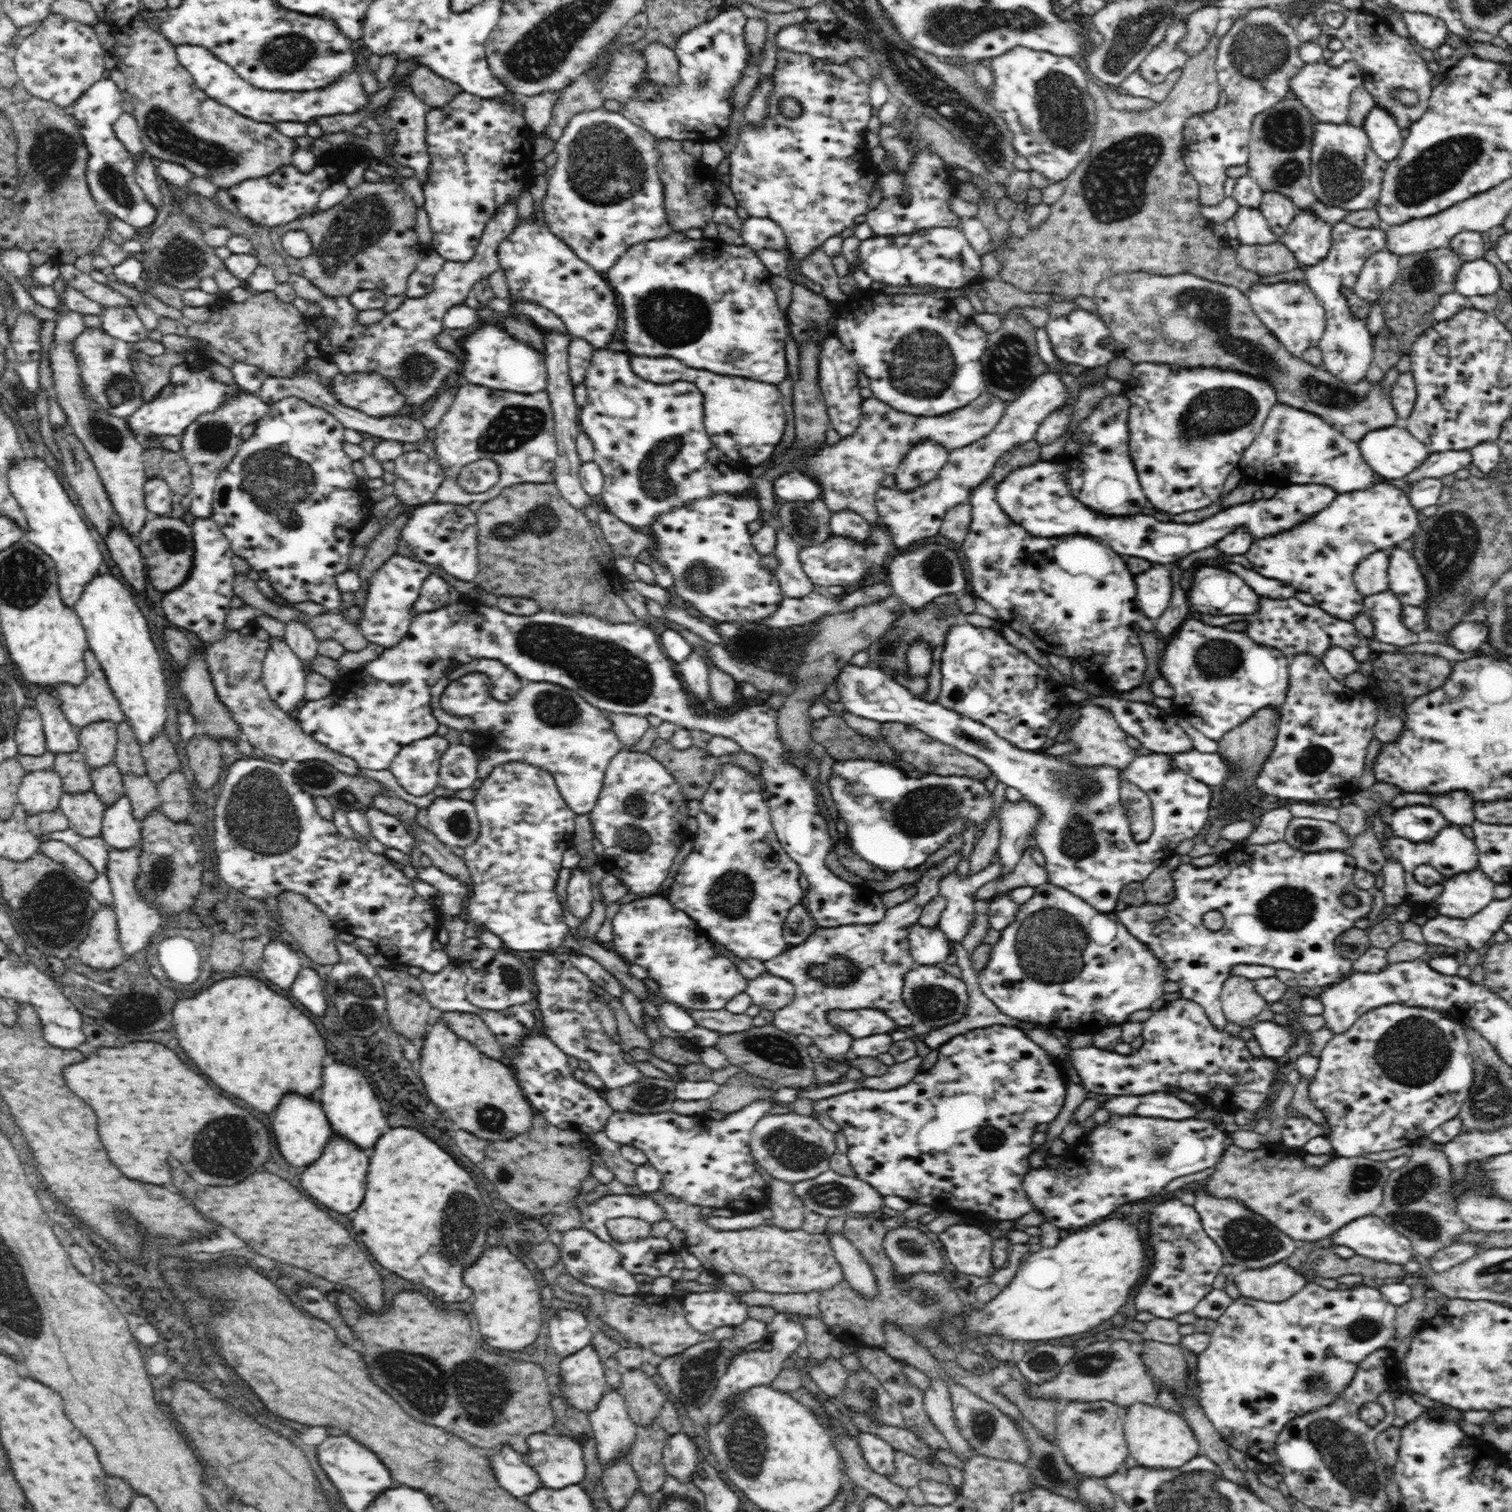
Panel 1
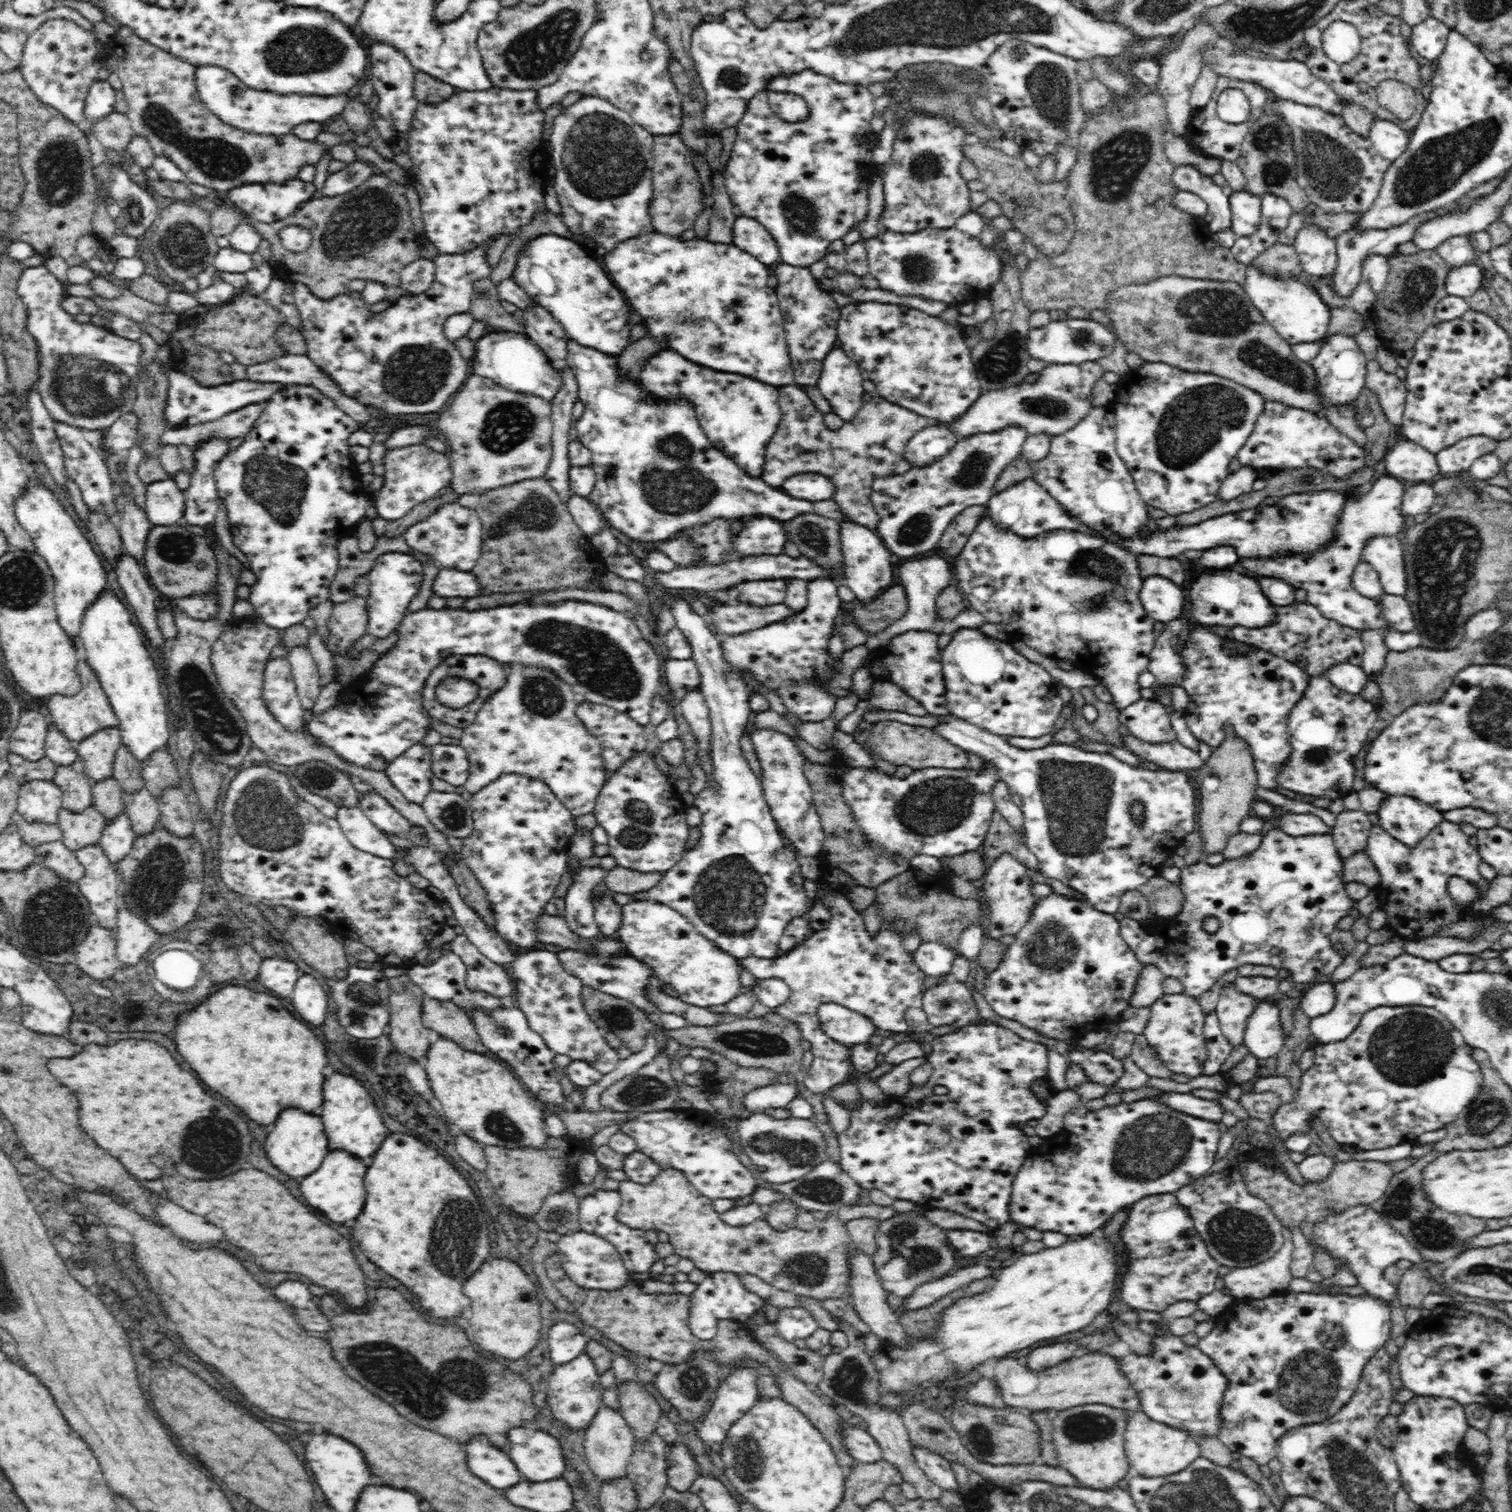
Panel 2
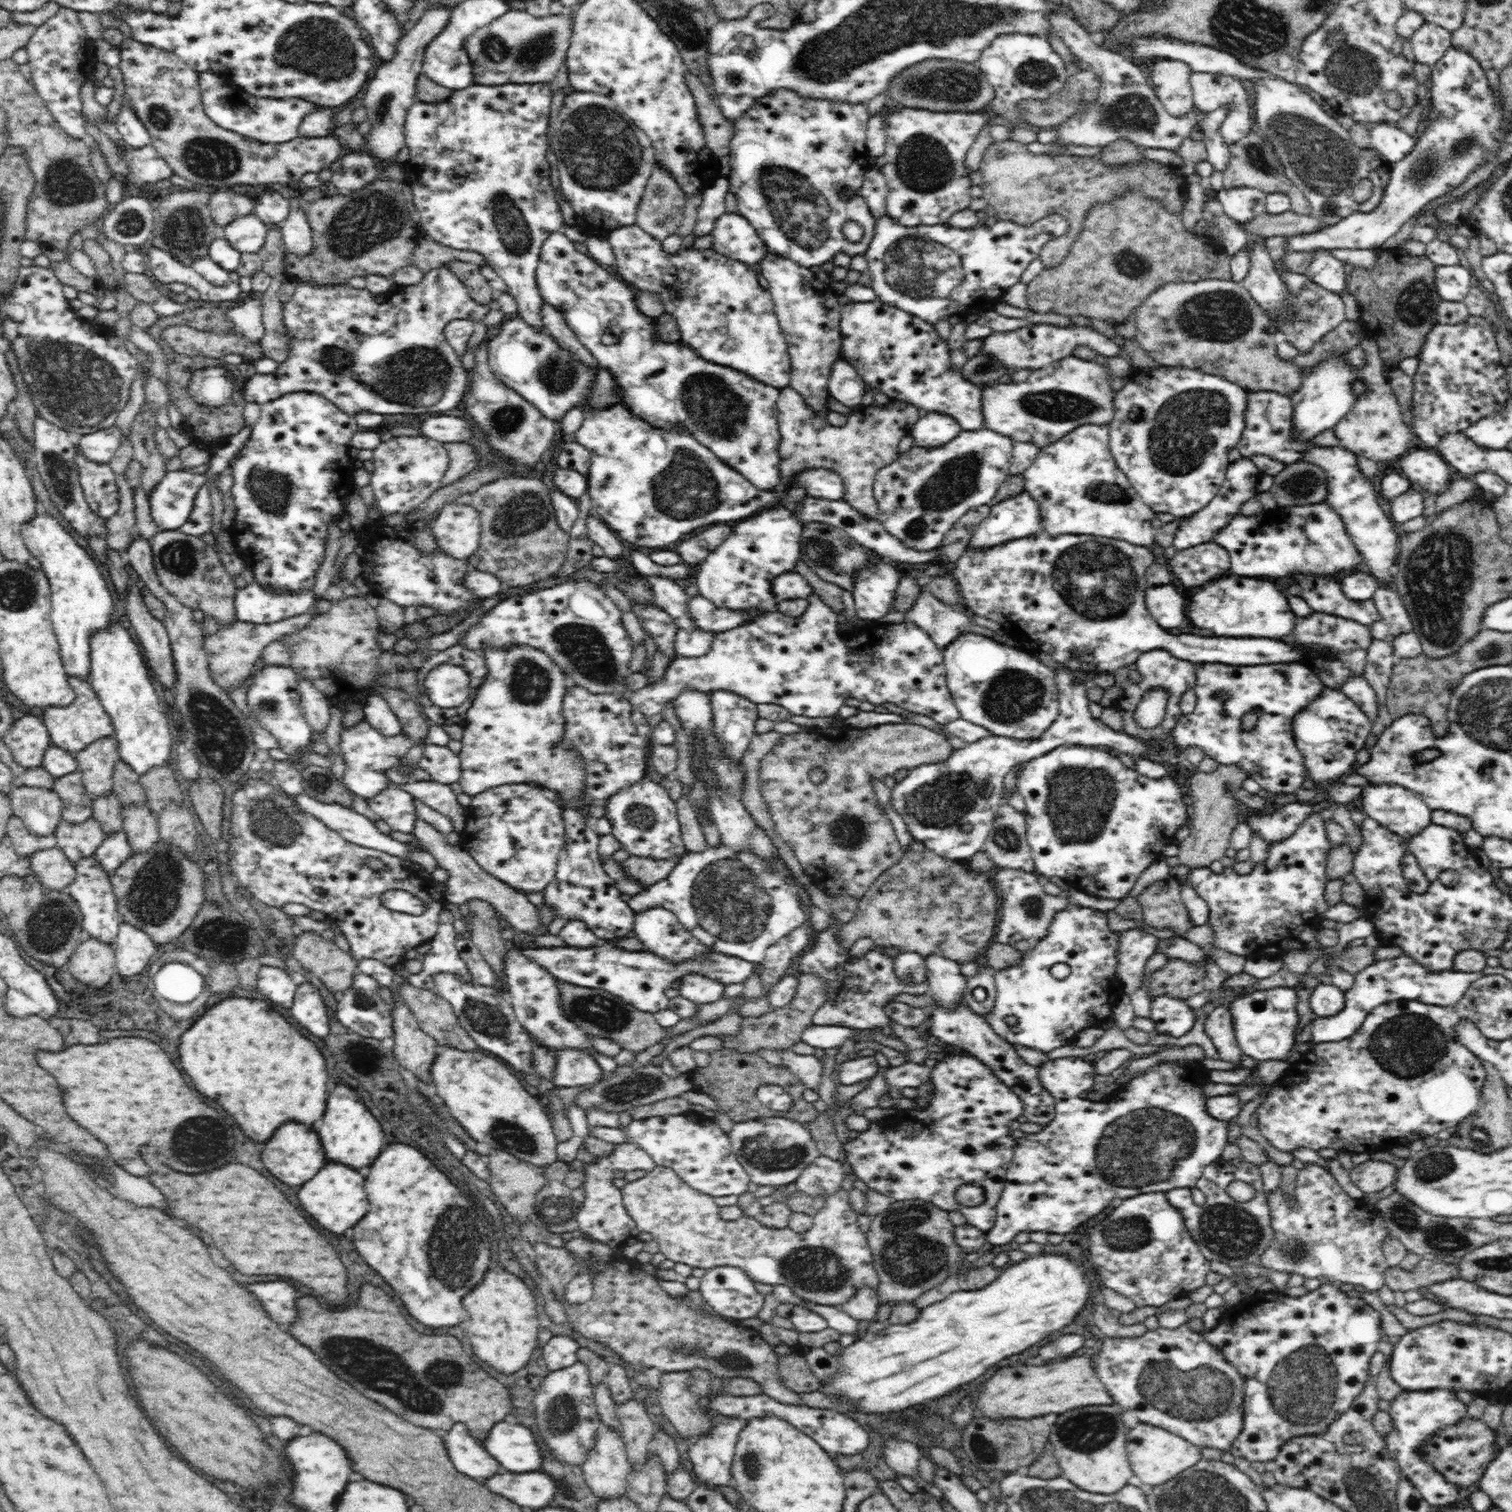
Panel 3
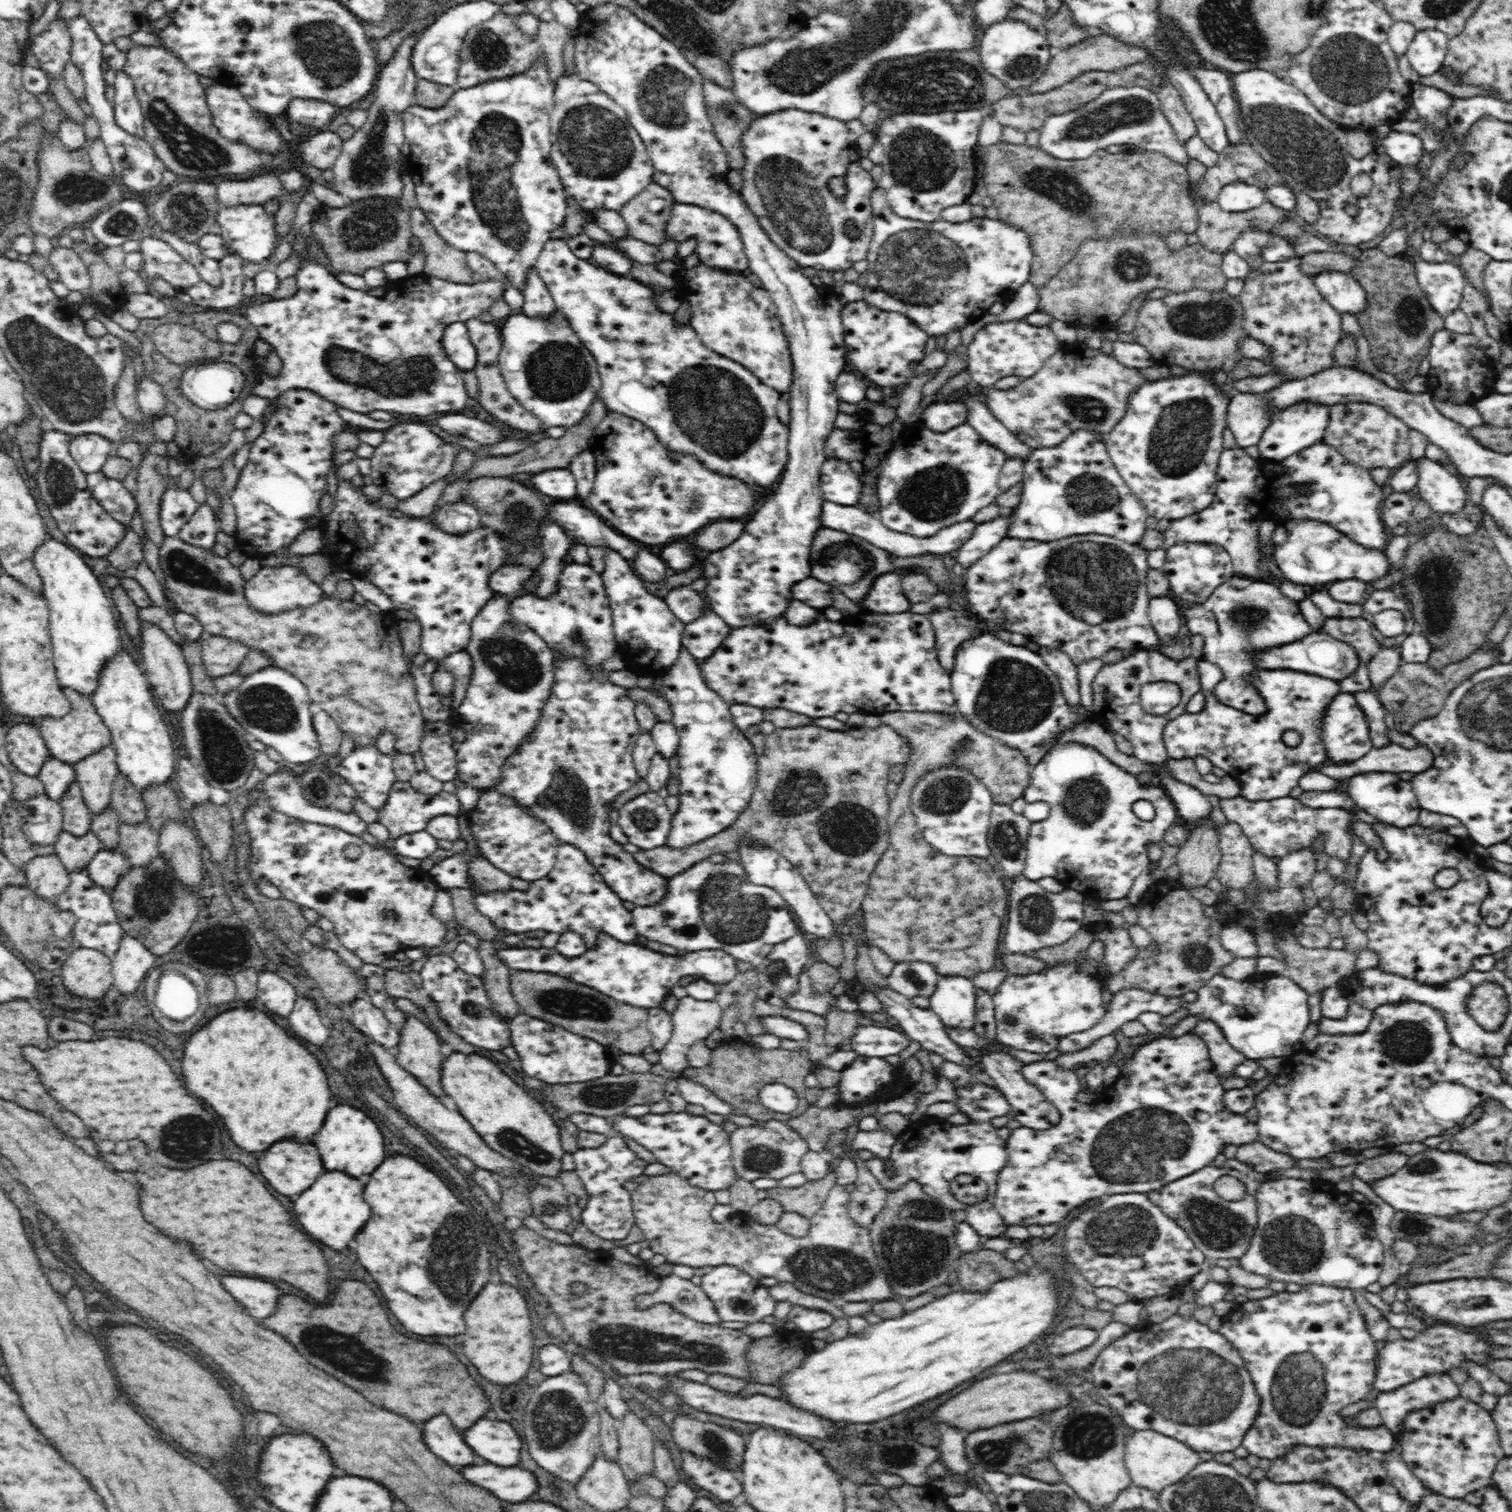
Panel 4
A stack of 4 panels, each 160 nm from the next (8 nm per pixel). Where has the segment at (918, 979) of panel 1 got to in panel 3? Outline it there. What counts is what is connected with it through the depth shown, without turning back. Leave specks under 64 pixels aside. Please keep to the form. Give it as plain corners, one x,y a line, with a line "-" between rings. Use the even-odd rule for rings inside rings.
960,1000
958,1008
948,1010
932,1005
929,1009
929,1028
933,1040
951,1048
965,1049
972,1056
975,1056
980,1062
990,1067
990,1070
1004,1083
1008,1088
1014,1091
1023,1102
1023,1115
1026,1120
1032,1124
1047,1125
1055,1117
1054,1097
1047,1091
1047,1088
1039,1079
1038,1067
1034,1067
1026,1062
1016,1053
1014,1045
998,1036
989,1021
982,1014
972,1012

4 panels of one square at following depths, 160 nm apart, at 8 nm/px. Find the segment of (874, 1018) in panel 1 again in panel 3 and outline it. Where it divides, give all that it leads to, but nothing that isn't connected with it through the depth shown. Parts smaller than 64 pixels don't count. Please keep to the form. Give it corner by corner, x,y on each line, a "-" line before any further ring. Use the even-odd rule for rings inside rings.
812,1023
801,1032
801,1041
815,1049
841,1047
846,1040
854,1036
856,1028
846,1028
837,1024
815,1025

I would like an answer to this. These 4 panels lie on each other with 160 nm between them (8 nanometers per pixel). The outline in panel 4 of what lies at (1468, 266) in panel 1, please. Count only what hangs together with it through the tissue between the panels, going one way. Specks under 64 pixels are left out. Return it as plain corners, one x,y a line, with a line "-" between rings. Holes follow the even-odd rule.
1412,242
1402,254
1413,264
1419,287
1426,295
1430,307
1444,318
1459,309
1464,287
1468,285
1464,273
1455,262
1426,262
1413,251

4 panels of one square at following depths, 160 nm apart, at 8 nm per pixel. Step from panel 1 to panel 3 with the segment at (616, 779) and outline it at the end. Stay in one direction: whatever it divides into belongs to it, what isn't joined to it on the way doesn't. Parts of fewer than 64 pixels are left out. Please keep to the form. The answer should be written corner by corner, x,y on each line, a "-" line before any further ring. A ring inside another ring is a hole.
648,773
632,787
623,789
613,795
601,805
605,816
612,824
612,835
622,843
622,849
627,850
631,856
640,856
650,859
669,859
688,852
683,838
681,826
677,817
676,803
672,800
670,792
648,779

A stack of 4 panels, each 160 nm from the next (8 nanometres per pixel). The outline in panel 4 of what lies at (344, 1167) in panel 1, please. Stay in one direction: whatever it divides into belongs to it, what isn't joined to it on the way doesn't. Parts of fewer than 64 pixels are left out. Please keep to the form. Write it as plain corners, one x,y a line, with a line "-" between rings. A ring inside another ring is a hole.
329,1172
320,1176
316,1184
298,1196
294,1202
294,1216
304,1226
304,1230
320,1240
322,1244
330,1246
332,1250
344,1250
348,1242
356,1238
356,1234
364,1228
364,1224
370,1220
370,1206
364,1202
364,1186
368,1184
368,1176
352,1178
344,1172

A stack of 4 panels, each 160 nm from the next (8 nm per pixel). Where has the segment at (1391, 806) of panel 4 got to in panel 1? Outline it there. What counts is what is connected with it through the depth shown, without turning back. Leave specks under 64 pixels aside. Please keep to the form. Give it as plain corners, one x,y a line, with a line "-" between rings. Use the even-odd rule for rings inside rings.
1414,804
1395,809
1390,817
1389,830
1396,837
1417,843
1434,838
1448,823
1438,809

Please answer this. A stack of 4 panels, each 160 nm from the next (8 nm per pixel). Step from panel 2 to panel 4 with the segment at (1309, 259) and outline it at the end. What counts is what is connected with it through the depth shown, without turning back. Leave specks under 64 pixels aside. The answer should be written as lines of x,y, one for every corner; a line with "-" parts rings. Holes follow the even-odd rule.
1320,272
1312,276
1320,294
1340,313
1358,317
1366,308
1366,292
1362,285
1345,272

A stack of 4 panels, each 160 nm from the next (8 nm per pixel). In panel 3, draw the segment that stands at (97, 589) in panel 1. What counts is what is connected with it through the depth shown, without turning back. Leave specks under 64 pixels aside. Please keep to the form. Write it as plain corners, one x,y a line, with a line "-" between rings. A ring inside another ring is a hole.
117,619
106,630
98,630
90,638
91,670
88,682
112,720
118,741
120,760
142,775
154,766
166,765
172,752
172,736
150,669
140,648

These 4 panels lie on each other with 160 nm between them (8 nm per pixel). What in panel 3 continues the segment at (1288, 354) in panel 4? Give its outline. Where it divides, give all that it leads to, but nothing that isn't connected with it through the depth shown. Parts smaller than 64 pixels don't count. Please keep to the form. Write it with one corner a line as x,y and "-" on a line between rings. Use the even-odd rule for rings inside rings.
1272,237
1266,240
1268,246
1268,254
1273,260
1276,272
1280,275
1282,282
1287,286
1291,296
1292,306
1290,306
1290,313
1294,318
1286,324
1279,324
1277,320
1272,320
1277,332
1282,332
1286,336
1286,340
1298,349
1299,354
1306,354
1308,350
1312,350
1312,346
1328,334
1330,330
1334,330
1336,326
1340,325
1345,320
1345,305
1342,302
1341,295
1335,292
1325,290
1309,277
1303,274
1290,272
1284,269
1282,259
1286,254
1286,241
1284,237

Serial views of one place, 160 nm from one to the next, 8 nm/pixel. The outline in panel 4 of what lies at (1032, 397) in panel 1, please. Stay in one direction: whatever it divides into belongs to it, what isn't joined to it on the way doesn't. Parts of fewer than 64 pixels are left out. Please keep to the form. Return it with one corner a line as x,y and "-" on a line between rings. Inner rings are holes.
922,420
904,427
884,460
875,485
883,525
894,532
929,537
947,526
970,521
978,510
994,503
1001,494
998,479
1006,459
1008,457
1002,451
988,444
968,423
959,424
946,432
934,432

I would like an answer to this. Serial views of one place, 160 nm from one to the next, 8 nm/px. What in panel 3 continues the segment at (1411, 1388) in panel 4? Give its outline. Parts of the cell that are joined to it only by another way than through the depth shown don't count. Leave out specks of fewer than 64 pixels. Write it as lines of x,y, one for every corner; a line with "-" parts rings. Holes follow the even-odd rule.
1446,1389
1402,1391
1390,1402
1388,1415
1392,1418
1392,1430
1384,1436
1388,1454
1400,1467
1401,1474
1420,1491
1422,1498
1430,1506
1456,1504
1460,1496
1459,1487
1450,1484
1435,1468
1427,1462
1425,1448
1432,1437
1440,1436
1441,1428
1456,1424
1467,1416
1467,1405
1456,1397
1456,1392

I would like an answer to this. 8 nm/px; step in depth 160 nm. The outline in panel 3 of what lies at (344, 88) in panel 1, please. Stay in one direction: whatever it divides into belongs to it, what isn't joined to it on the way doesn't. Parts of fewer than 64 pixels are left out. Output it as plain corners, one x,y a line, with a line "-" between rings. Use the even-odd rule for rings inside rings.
202,72
198,78
203,109
212,121
226,130
263,143
282,144
298,137
299,124
304,116
322,107
302,98
258,98
217,72

